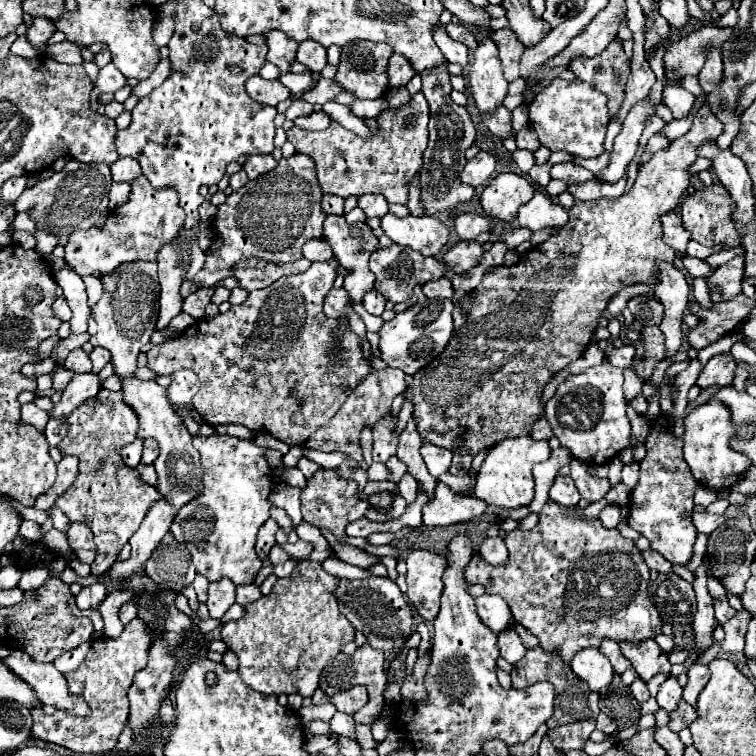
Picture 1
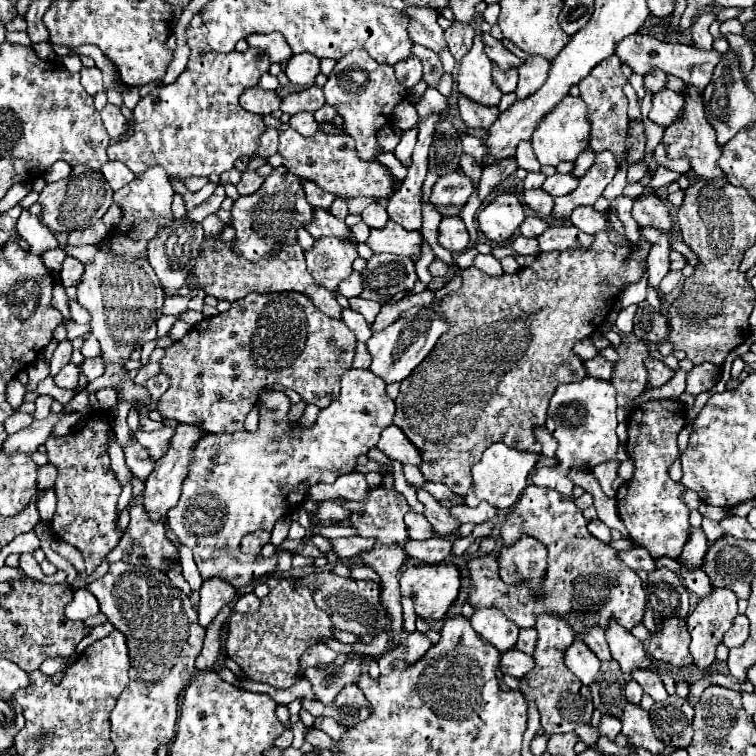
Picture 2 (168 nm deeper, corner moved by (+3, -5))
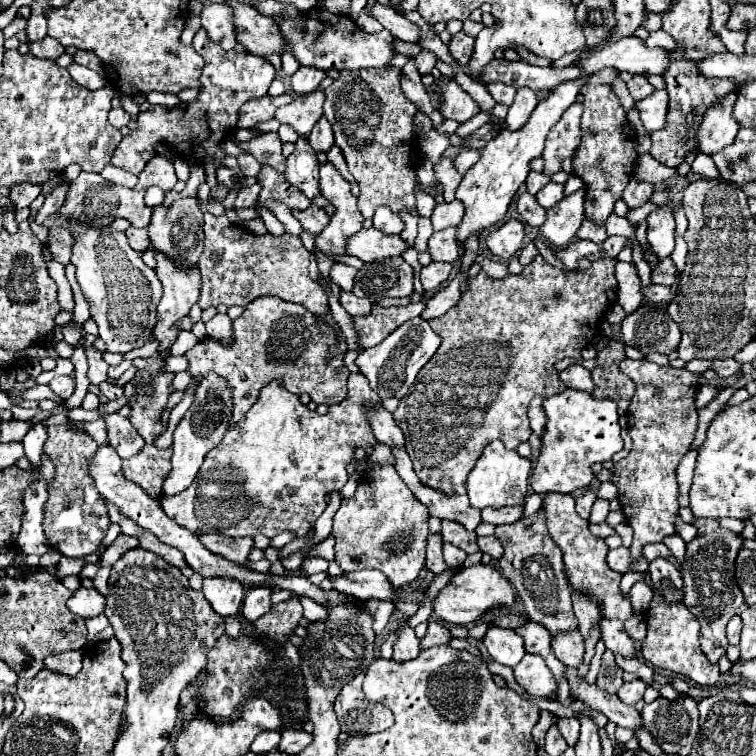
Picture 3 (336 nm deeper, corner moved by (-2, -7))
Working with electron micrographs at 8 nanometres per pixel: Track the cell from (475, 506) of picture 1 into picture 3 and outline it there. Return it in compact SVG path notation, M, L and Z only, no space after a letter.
M524 505L502 507L502 509L488 507L482 511L482 521L492 523L492 525L508 525L508 523L516 523L518 519L522 519L522 515L524 515Z

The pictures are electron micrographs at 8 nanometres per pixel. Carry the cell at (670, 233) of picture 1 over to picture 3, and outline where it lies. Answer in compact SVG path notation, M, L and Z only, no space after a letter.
M632 177L630 185L626 185L626 189L622 193L622 199L626 201L626 205L630 209L634 209L634 207L640 207L640 205L648 203L648 195L652 195L652 191L654 191L652 183L648 183L648 181L636 181Z

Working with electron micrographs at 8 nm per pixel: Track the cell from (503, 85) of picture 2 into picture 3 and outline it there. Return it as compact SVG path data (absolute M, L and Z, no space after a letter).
M492 83L492 85L486 85L488 93L492 95L492 99L496 103L502 103L502 105L510 105L514 101L514 95L516 95L516 89L508 87L508 85L502 85L502 83Z

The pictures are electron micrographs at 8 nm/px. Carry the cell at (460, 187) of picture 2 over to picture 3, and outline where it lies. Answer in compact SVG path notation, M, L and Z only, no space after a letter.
M452 201L452 203L438 203L434 207L434 213L430 217L434 231L442 231L448 227L456 227L464 217L464 209L460 201Z

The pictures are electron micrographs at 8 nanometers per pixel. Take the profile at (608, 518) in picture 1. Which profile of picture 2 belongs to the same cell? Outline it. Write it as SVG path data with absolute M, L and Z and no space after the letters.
M601 519L591 521L591 523L587 525L587 529L589 529L591 535L597 537L599 541L603 541L603 543L611 543L611 529L609 529Z

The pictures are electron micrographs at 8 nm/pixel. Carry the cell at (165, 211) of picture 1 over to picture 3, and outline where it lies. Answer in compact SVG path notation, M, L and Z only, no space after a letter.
M156 155L154 159L150 159L146 163L146 167L142 169L142 173L138 175L138 185L136 189L148 187L148 185L156 185L160 189L164 189L166 193L172 191L172 187L176 185L176 173L174 173L174 161L164 157L164 155Z

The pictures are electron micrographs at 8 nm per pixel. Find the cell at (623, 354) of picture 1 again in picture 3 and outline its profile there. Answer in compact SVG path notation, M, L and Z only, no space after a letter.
M570 365L564 371L560 371L560 381L568 389L578 389L578 391L588 391L588 393L594 389L590 371L584 369L582 365Z

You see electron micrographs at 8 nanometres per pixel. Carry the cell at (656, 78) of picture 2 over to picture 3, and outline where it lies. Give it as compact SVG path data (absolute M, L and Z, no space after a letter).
M634 75L626 83L626 87L628 87L628 91L630 91L630 95L632 95L634 101L640 101L640 99L644 99L644 97L648 97L648 95L654 93L654 87L642 75Z

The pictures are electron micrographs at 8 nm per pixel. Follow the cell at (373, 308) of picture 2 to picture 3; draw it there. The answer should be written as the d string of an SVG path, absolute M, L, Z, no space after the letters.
M340 291L340 305L350 313L350 315L368 315L370 309L372 309L372 303L366 301L366 299L360 299L356 297L354 293L346 293L346 291Z

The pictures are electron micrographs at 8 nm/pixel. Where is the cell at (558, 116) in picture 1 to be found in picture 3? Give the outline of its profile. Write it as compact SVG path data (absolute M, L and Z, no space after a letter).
M572 103L556 127L550 129L546 137L546 149L542 153L544 159L544 173L554 175L562 169L562 159L574 157L574 151L580 143L580 117L582 117L582 103Z

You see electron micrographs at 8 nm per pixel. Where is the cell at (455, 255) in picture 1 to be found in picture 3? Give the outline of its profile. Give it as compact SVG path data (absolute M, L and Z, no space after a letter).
M430 263L428 267L422 267L418 279L426 293L434 293L450 279L450 271L452 271L450 263Z

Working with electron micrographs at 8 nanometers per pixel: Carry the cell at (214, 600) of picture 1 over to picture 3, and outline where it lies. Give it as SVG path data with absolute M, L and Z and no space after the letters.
M214 577L214 579L204 579L202 593L218 615L228 617L238 613L240 603L244 599L244 585L240 587L240 581L234 579Z

